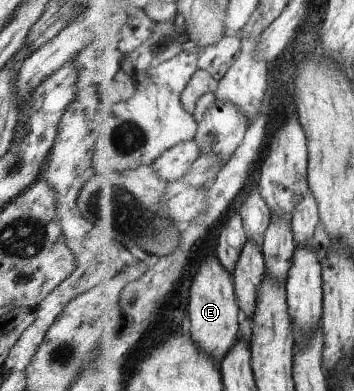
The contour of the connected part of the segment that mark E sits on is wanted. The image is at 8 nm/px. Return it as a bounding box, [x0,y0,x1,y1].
[188,257,241,362]

